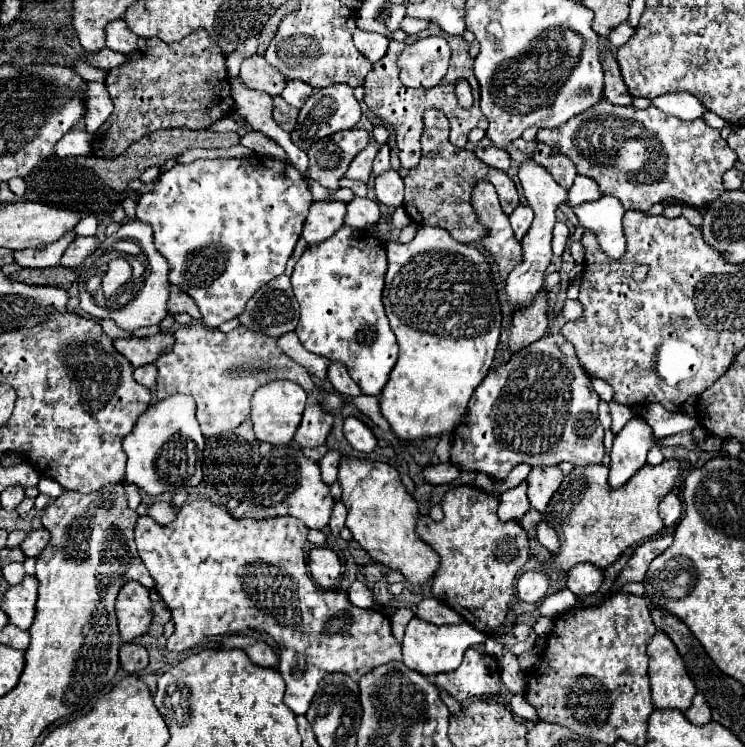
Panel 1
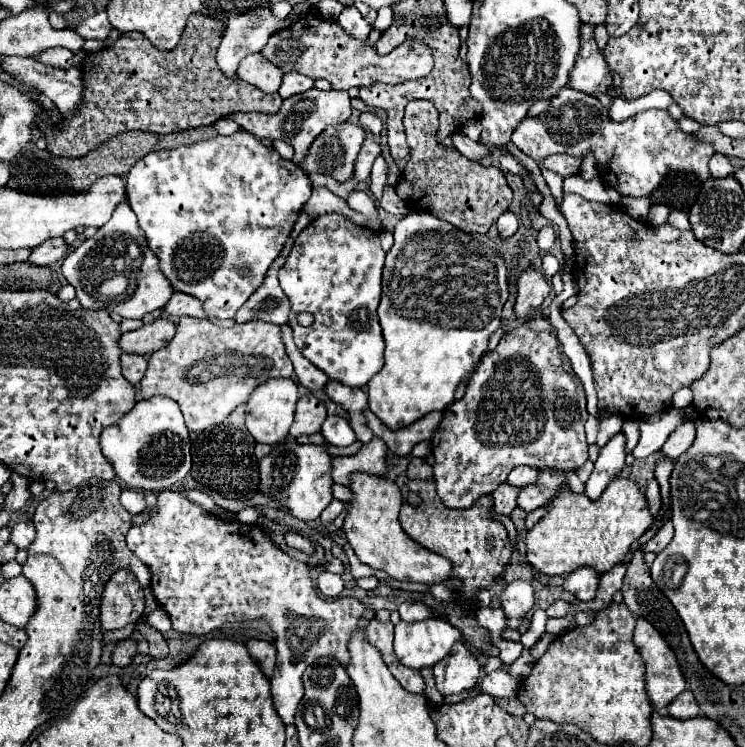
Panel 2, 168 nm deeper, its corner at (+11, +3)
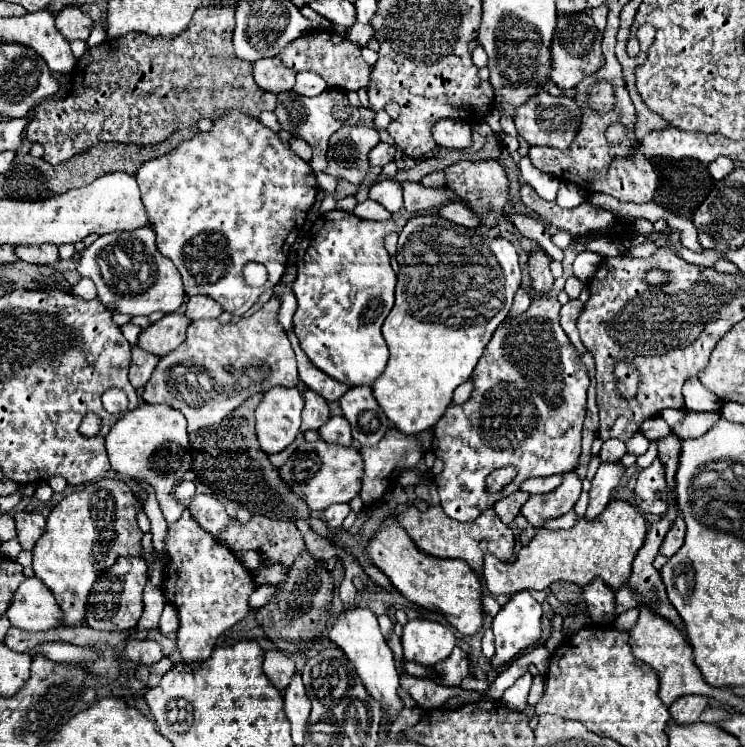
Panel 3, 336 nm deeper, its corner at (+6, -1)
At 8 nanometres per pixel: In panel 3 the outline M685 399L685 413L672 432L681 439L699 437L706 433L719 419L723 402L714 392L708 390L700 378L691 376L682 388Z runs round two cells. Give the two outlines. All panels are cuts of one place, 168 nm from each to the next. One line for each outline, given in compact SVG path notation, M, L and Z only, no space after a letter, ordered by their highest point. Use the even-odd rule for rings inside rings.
M691 376L684 382L682 394L685 399L685 410L717 413L722 411L721 399L714 392L708 390L697 376Z
M685 410L678 423L674 424L672 432L681 439L699 437L706 433L710 427L719 419L717 412L694 412Z

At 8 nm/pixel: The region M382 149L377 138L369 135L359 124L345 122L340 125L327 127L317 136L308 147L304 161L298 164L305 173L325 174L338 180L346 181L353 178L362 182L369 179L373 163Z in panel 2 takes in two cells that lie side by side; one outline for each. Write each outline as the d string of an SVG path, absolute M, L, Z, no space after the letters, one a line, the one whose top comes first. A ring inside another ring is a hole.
M345 122L327 127L311 142L298 166L309 175L325 174L338 182L346 181L352 178L356 157L367 136L359 124Z
M369 135L363 140L361 150L355 160L352 178L354 181L362 182L369 179L373 163L382 149L377 138Z

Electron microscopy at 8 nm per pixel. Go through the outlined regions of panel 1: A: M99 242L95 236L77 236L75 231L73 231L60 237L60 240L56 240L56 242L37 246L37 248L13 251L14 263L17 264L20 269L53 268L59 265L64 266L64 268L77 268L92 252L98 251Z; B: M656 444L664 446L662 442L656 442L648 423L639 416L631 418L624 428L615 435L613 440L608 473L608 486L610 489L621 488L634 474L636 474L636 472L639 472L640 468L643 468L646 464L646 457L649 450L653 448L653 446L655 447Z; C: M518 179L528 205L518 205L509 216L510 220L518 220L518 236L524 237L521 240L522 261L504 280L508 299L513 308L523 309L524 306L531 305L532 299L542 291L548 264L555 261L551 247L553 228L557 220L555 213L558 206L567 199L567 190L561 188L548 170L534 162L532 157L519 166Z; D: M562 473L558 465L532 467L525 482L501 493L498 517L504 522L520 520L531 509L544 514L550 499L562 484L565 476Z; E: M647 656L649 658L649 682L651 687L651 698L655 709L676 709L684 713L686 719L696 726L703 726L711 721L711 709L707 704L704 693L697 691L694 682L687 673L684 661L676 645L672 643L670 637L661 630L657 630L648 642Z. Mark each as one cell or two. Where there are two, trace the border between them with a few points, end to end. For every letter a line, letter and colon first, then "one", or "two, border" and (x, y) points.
A: two, border (76, 237), (67, 244), (66, 249), (60, 255), (59, 264)
B: one
C: two, border (528, 204), (533, 215), (525, 236)
D: two, border (525, 480), (528, 487), (526, 495), (531, 508)
E: two, border (697, 691), (693, 695), (688, 707), (682, 712)

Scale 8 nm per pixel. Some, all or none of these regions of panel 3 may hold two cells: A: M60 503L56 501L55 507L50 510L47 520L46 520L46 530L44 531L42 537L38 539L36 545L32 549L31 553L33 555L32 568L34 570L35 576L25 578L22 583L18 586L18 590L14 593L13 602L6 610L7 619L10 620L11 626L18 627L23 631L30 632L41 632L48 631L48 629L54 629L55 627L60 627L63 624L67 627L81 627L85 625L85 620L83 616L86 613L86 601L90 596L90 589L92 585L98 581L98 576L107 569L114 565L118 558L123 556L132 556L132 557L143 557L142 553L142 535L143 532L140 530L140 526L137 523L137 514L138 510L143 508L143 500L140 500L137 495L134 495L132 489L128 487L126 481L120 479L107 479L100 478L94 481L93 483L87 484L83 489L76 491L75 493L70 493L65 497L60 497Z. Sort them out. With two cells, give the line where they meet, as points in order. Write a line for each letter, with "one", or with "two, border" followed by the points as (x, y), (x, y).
A: two, border (34, 576), (53, 594), (62, 611), (63, 623)

